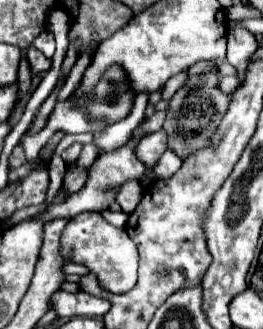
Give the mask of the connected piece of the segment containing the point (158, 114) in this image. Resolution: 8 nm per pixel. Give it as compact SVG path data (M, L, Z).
M156 111L144 124L140 124L132 134L131 139L138 136L147 136L162 128L167 111Z

